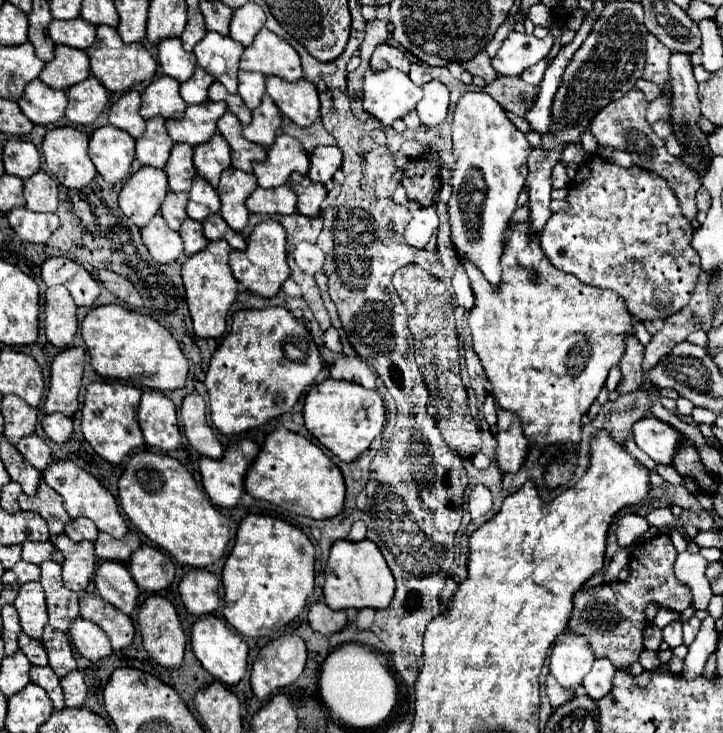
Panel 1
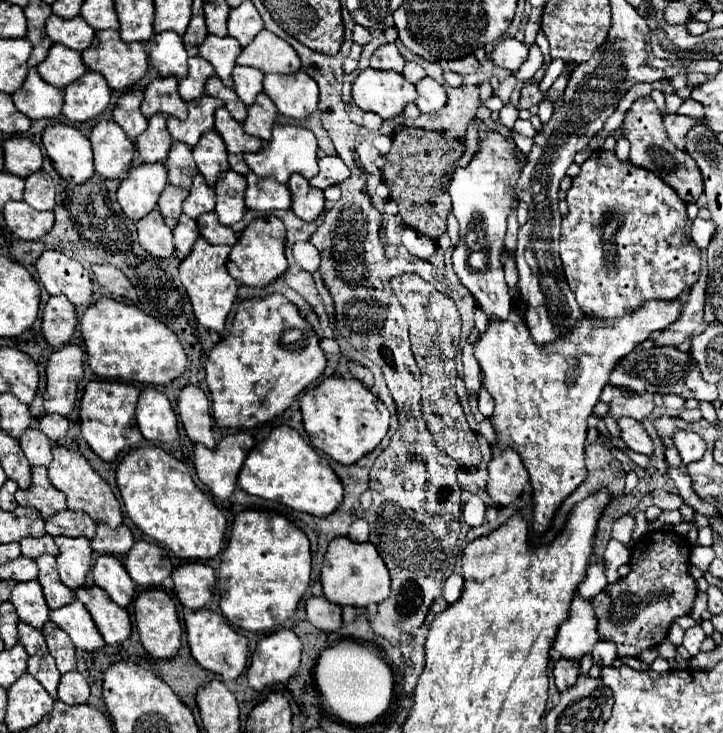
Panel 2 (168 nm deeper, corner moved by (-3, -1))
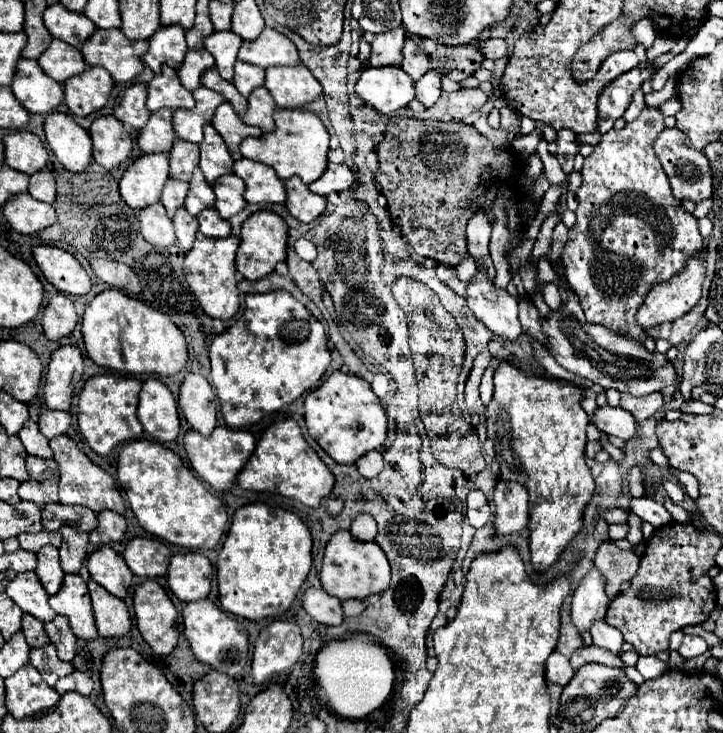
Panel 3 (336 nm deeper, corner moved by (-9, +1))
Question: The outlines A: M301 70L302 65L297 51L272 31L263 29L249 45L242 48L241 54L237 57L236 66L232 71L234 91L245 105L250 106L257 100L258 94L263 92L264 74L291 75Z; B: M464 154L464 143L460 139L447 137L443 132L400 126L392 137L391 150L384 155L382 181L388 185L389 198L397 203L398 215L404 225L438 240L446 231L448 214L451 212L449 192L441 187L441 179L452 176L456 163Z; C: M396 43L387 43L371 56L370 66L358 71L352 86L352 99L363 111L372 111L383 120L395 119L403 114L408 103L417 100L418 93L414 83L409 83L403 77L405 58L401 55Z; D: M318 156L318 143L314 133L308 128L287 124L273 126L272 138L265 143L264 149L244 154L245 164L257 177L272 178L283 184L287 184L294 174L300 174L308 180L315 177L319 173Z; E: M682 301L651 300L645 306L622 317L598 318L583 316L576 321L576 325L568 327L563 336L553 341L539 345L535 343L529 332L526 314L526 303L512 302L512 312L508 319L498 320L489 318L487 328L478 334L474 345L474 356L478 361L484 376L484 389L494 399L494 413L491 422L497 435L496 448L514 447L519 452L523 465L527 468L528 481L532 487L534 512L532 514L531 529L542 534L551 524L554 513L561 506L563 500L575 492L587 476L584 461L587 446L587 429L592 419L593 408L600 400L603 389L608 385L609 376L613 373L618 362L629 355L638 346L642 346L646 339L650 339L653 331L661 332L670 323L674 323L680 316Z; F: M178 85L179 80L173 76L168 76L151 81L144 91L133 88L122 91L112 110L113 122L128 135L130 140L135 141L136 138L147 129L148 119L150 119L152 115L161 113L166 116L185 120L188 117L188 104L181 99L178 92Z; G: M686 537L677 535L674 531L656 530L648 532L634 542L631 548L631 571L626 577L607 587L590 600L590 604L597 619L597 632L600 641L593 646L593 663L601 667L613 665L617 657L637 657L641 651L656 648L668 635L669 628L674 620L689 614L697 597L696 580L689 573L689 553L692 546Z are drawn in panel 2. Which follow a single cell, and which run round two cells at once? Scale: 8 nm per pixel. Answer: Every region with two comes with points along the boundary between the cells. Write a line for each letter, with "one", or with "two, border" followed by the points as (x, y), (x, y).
A: two, border (236, 65), (252, 66), (259, 68), (264, 73)
B: one
C: two, border (370, 66), (386, 69), (401, 73)
D: one
E: one
F: two, border (144, 91), (139, 110), (147, 120)
G: two, border (600, 640), (610, 640), (615, 645), (618, 656)

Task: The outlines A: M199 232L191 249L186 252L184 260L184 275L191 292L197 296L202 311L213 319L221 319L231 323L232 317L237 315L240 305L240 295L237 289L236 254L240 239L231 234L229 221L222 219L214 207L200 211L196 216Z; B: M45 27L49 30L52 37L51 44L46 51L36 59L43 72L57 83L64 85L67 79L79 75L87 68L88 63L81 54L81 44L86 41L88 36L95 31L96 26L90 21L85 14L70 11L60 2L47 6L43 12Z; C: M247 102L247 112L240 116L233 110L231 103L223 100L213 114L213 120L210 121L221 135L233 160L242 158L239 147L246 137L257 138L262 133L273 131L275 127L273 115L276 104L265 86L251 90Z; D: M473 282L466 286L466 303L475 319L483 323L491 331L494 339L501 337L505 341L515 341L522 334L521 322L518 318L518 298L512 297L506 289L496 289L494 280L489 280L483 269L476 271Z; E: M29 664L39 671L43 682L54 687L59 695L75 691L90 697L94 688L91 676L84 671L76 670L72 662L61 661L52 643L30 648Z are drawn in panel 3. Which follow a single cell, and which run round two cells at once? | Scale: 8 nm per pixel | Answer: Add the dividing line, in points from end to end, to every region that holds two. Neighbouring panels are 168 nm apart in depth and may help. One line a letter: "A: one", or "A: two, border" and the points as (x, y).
A: two, border (199, 232), (214, 238), (231, 235)
B: two, border (53, 38), (68, 42), (79, 48)
C: two, border (242, 116), (241, 119), (246, 124), (256, 126), (262, 132)
D: one
E: two, border (75, 670), (62, 676), (54, 684), (55, 687)

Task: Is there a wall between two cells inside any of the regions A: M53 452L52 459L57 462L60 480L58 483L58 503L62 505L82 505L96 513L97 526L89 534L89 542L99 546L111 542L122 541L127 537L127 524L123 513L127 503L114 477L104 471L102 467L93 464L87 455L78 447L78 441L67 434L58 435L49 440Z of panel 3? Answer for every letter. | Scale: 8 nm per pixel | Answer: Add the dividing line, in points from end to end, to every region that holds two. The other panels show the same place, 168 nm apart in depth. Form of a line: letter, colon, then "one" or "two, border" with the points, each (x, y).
A: two, border (96, 513), (100, 510), (110, 509), (122, 514)

